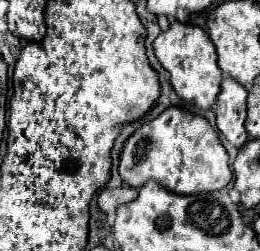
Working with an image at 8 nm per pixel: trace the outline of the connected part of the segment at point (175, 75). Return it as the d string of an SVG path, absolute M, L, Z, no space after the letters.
M172 22L170 28L154 40L154 52L156 52L156 58L160 60L160 64L168 70L170 82L172 82L176 94L184 102L194 104L200 110L208 110L216 102L222 72L218 68L214 44L202 28L182 24L182 22Z

